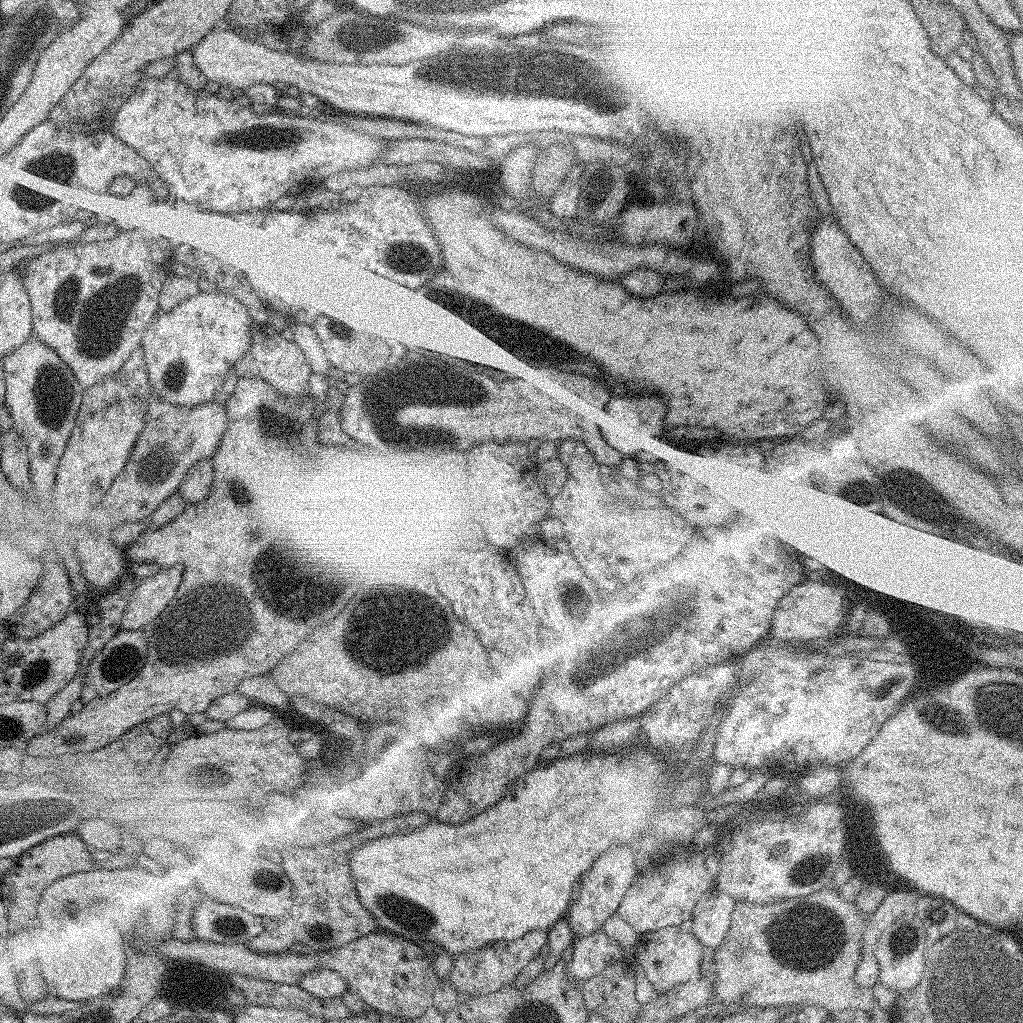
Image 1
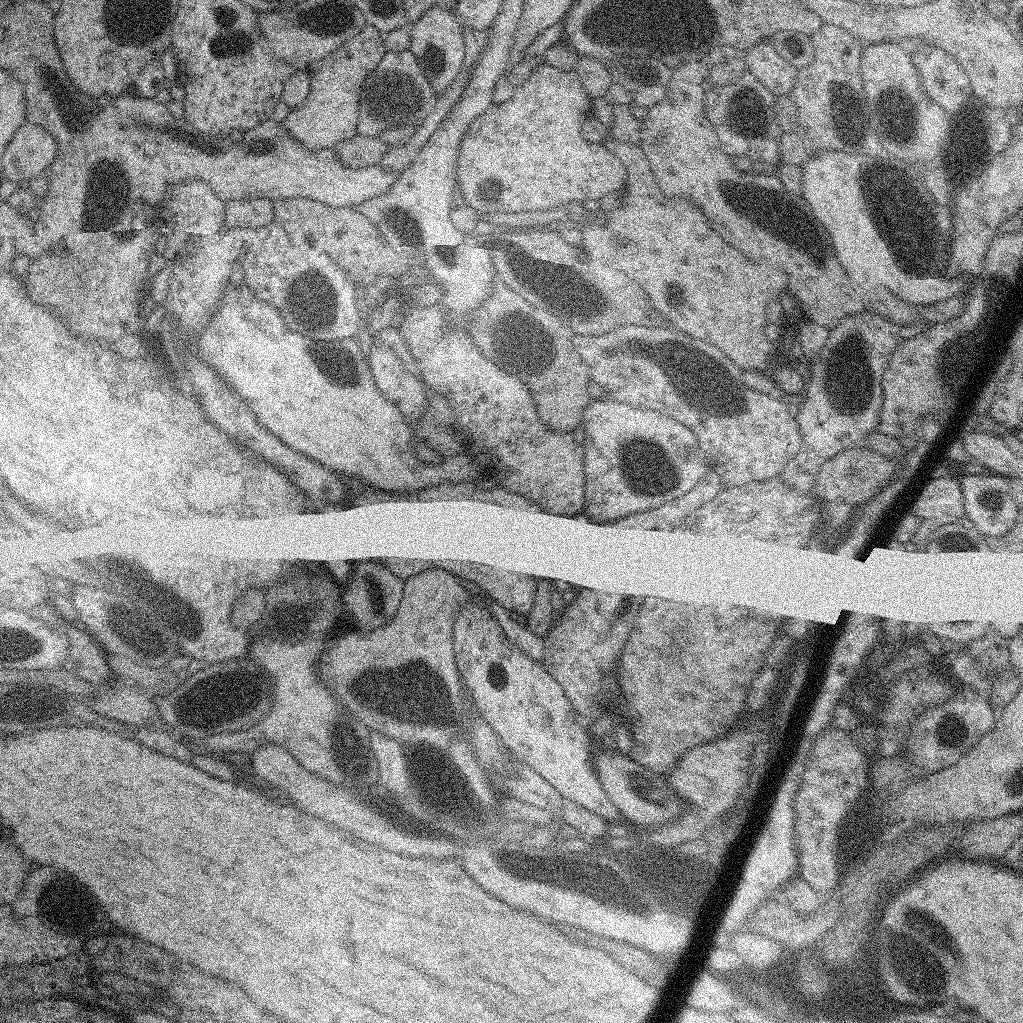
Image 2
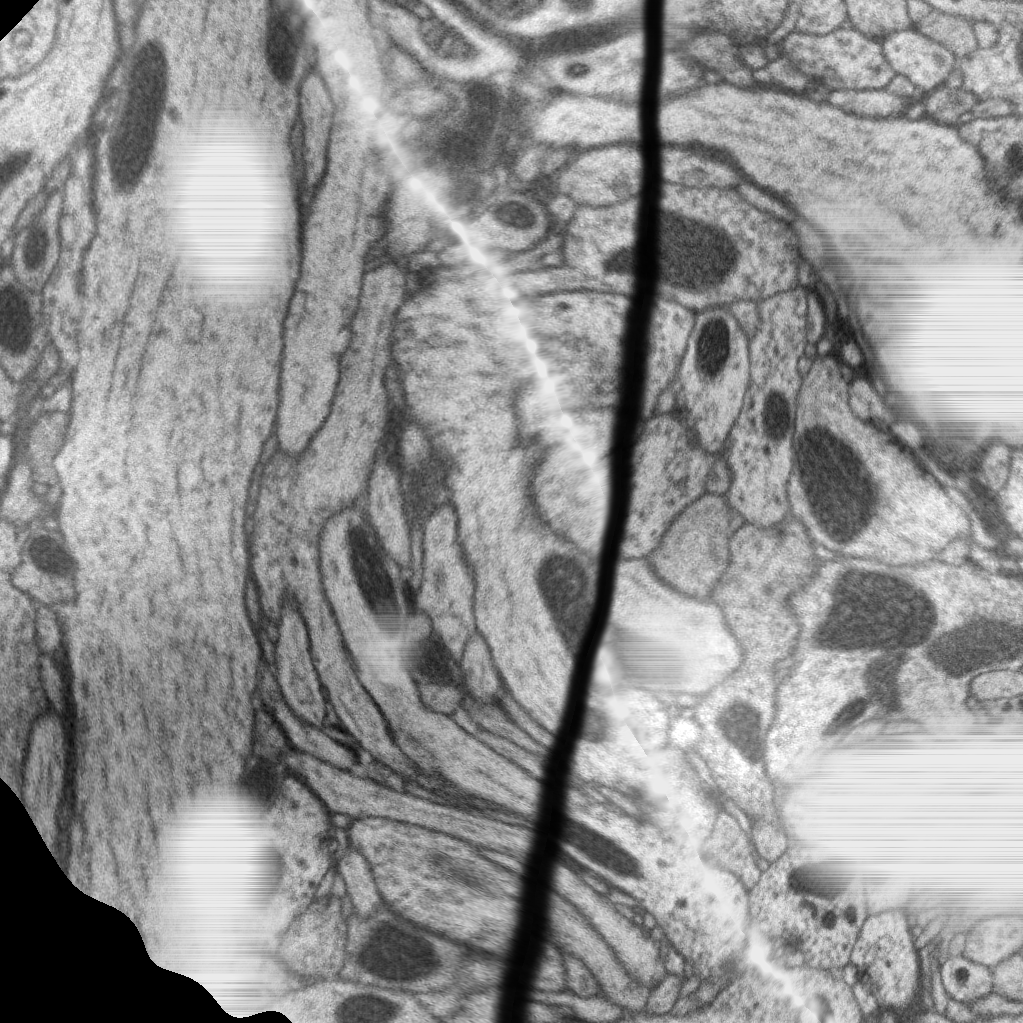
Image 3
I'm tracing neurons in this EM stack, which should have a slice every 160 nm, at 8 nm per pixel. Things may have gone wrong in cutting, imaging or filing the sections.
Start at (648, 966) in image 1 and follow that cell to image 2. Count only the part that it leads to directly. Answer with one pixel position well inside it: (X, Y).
(1010, 547)

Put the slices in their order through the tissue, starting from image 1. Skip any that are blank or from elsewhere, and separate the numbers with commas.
1, 3, 2

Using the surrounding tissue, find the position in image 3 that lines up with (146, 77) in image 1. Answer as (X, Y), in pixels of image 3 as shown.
(708, 1008)

